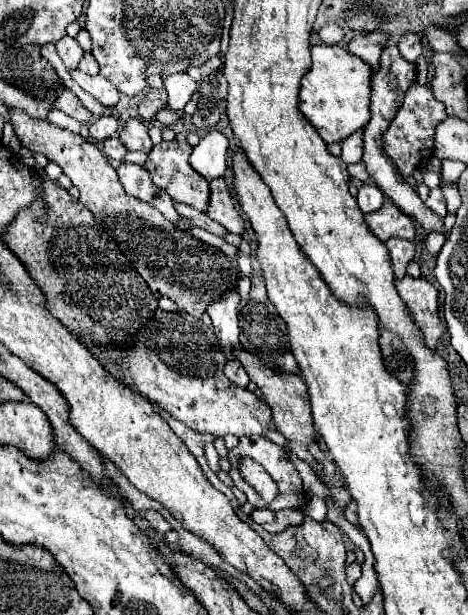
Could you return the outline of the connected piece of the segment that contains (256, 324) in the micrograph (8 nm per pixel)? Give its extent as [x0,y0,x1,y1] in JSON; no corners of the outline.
[238,278,300,374]

